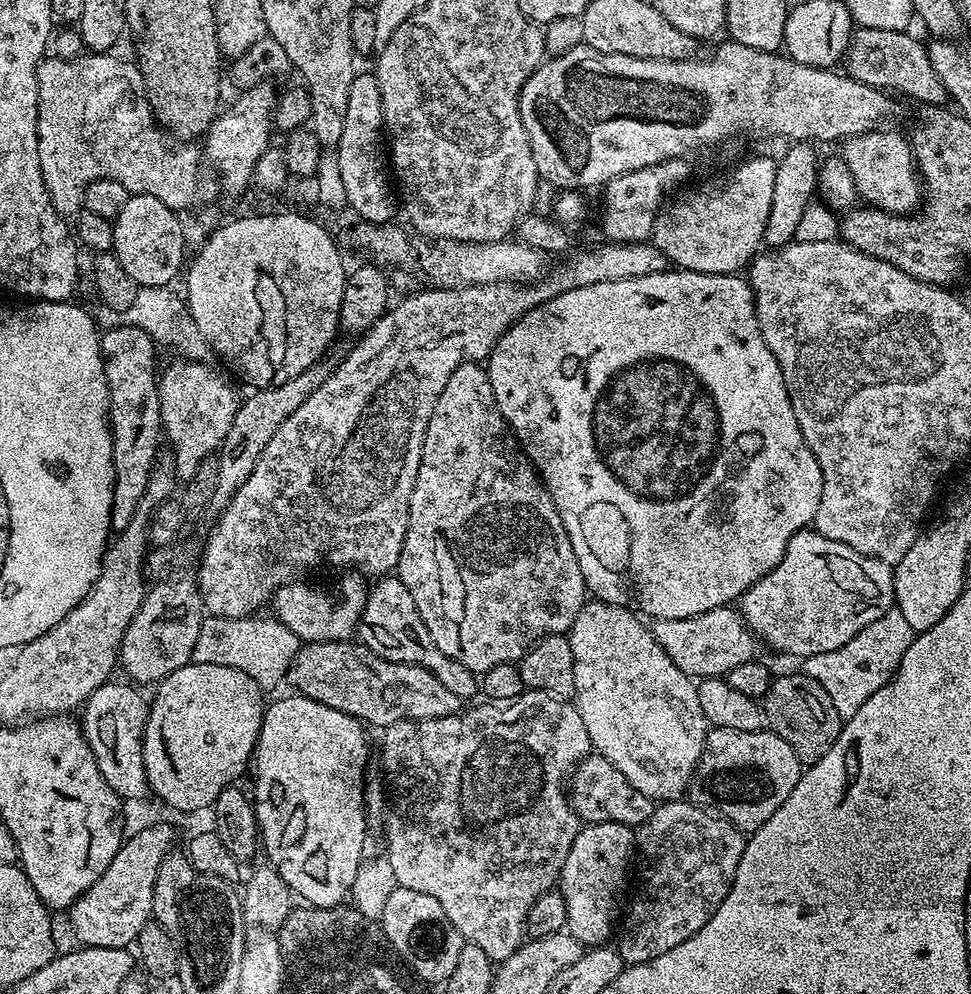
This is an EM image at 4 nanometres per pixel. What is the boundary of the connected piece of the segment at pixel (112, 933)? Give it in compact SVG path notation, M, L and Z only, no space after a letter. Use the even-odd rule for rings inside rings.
M152 824L141 832L127 837L120 845L114 862L106 866L106 874L86 890L70 909L72 932L85 948L128 948L135 945L142 926L152 919L154 906L154 882L158 878L158 868L173 851L176 832L168 824Z

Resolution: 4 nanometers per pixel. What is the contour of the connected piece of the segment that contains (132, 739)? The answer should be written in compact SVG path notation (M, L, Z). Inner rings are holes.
M123 683L98 686L98 690L84 701L84 716L81 715L79 721L102 778L106 778L110 790L114 790L121 801L128 802L140 800L144 795L147 797L150 792L144 769L144 727L148 721L149 701L146 696L144 700L139 687Z

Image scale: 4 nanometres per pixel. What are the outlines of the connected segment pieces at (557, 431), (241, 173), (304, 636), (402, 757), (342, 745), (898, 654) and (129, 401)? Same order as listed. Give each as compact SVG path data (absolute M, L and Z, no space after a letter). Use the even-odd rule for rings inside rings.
M669 270L658 274L646 274L642 278L626 278L622 282L594 282L594 286L582 286L578 290L566 290L566 294L558 294L546 302L542 302L534 310L530 310L517 324L505 332L503 338L492 347L486 361L490 386L494 386L494 398L498 402L498 410L504 415L505 422L516 435L516 442L531 460L533 468L540 474L544 485L548 487L550 498L566 526L566 534L570 534L570 542L574 546L574 554L578 558L578 566L582 570L582 578L587 591L597 601L617 604L618 607L631 609L644 618L665 620L666 618L690 618L694 614L706 614L706 610L714 610L739 601L758 578L762 578L774 566L782 562L782 554L786 554L786 546L794 534L809 527L815 521L818 502L822 498L822 470L806 442L802 438L802 430L798 430L798 418L794 418L794 410L790 406L788 391L780 373L774 354L770 354L770 346L760 333L756 317L756 297L747 279L736 274L711 276L705 272L685 272Z
M265 82L239 93L236 96L237 100L229 108L227 105L217 115L215 122L208 127L203 137L202 155L207 167L218 177L219 185L230 192L240 192L244 187L252 184L254 166L258 166L262 154L273 143L272 132L274 133L274 113L278 92L271 86L273 86L271 83Z
M363 575L341 576L344 577L340 580L340 588L334 589L332 593L323 592L320 588L311 588L308 584L300 584L301 582L284 584L270 601L275 618L294 631L303 643L351 639L360 623L360 615L368 601L370 588L368 584L364 585Z
M526 690L518 698L513 700L493 700L491 702L483 702L484 704L473 703L471 706L465 707L459 712L450 714L446 718L426 718L425 720L399 720L390 725L389 728L383 729L382 736L384 736L384 750L382 756L384 758L384 772L388 775L386 779L386 792L390 797L390 807L387 809L384 820L384 840L388 843L388 849L386 849L386 855L390 862L390 867L394 869L394 878L397 885L406 890L418 890L422 894L430 894L430 898L438 898L438 903L442 905L442 910L446 910L446 918L450 918L450 922L454 922L454 926L458 930L458 934L464 936L467 943L479 946L481 950L488 955L492 961L499 962L510 958L512 954L520 947L524 945L526 939L526 925L528 923L528 915L530 914L530 908L534 901L542 895L543 892L553 891L557 887L560 879L560 871L562 866L566 862L566 854L570 854L570 846L574 846L574 838L580 833L582 827L582 821L577 816L576 811L572 809L570 803L569 793L566 791L566 778L571 777L575 772L576 767L590 755L593 751L592 742L589 734L587 734L586 725L582 722L582 716L579 714L579 710L576 708L575 703L559 700L557 696L551 696L545 692L533 692Z
M292 698L296 700L276 700L267 705L264 710L264 721L260 727L260 733L256 739L256 750L254 753L254 772L256 768L256 792L254 791L254 803L256 805L256 822L260 826L260 839L262 841L263 851L266 853L270 863L277 868L278 874L290 887L291 891L295 893L297 897L301 896L303 903L305 905L314 908L332 908L335 904L345 903L346 897L351 893L352 887L354 886L354 874L358 874L358 866L361 860L365 859L366 852L364 852L364 839L368 836L368 823L370 823L370 817L364 806L364 790L366 787L366 775L364 776L364 771L368 768L368 744L364 741L364 731L366 731L365 725L359 720L355 720L350 714L346 714L342 710L334 710L330 706L326 706L322 702L314 702L313 700L306 700L303 698Z
M893 607L878 622L870 622L866 630L858 630L846 646L838 646L838 650L826 650L826 654L805 656L802 660L804 675L814 678L826 694L830 694L830 702L834 702L834 710L838 710L841 721L850 719L858 714L858 706L870 698L870 694L878 694L882 686L892 679L896 668L902 662L902 654L910 650L913 630L910 622L902 618L902 614Z
M117 323L116 328L106 331L100 338L100 353L104 363L104 373L108 383L108 423L112 425L112 461L114 462L114 502L112 503L112 532L118 533L130 526L142 494L150 482L150 474L157 467L156 447L162 444L160 426L160 385L158 383L158 364L156 368L156 344L152 332L138 326Z

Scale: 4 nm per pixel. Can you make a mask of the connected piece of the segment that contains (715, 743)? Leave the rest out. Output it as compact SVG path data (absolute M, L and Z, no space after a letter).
M712 726L692 776L690 796L696 802L713 800L719 815L741 832L751 834L764 825L766 818L770 818L786 798L790 798L790 790L798 786L801 775L798 754L771 730L751 732Z

